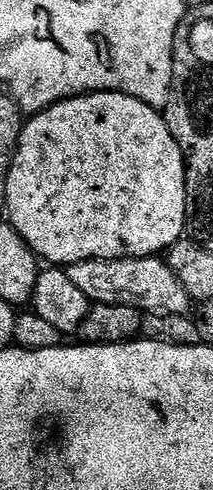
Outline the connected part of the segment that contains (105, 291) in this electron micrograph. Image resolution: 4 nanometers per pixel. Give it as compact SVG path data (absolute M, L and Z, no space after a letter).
M158 256L153 258L117 258L111 262L108 260L88 260L69 267L68 273L72 284L76 284L76 288L80 288L80 292L84 292L84 296L88 296L91 303L94 304L99 302L124 304L128 308L136 308L146 314L190 314L192 310L190 308L190 306L192 307L190 293L184 288L184 284L180 284L180 280L174 269L170 267L169 261Z

